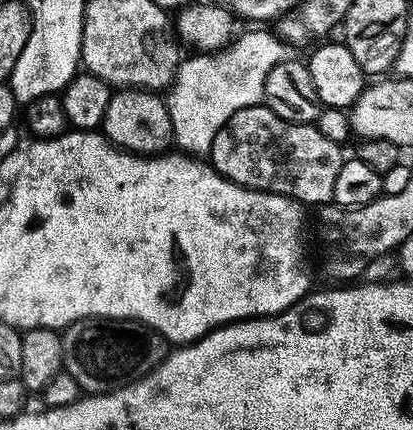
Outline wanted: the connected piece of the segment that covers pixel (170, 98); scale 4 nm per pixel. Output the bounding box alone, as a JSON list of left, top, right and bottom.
[165,28,289,156]

